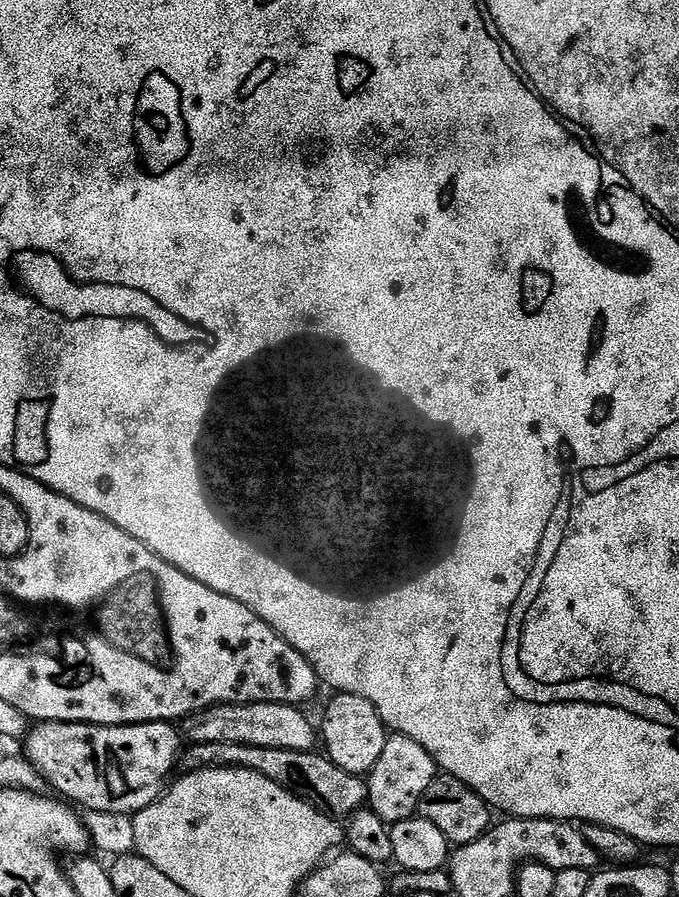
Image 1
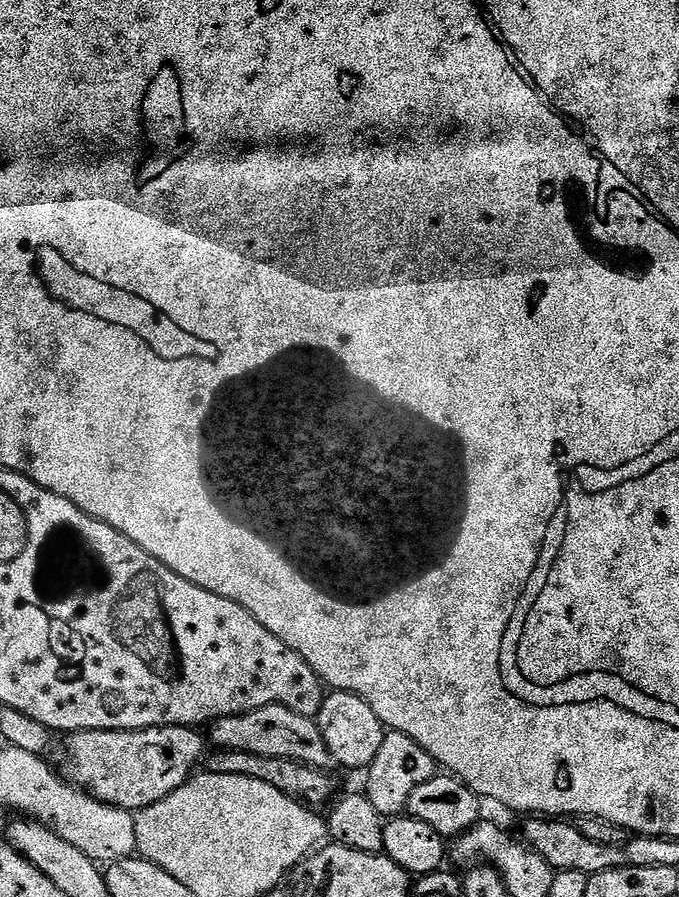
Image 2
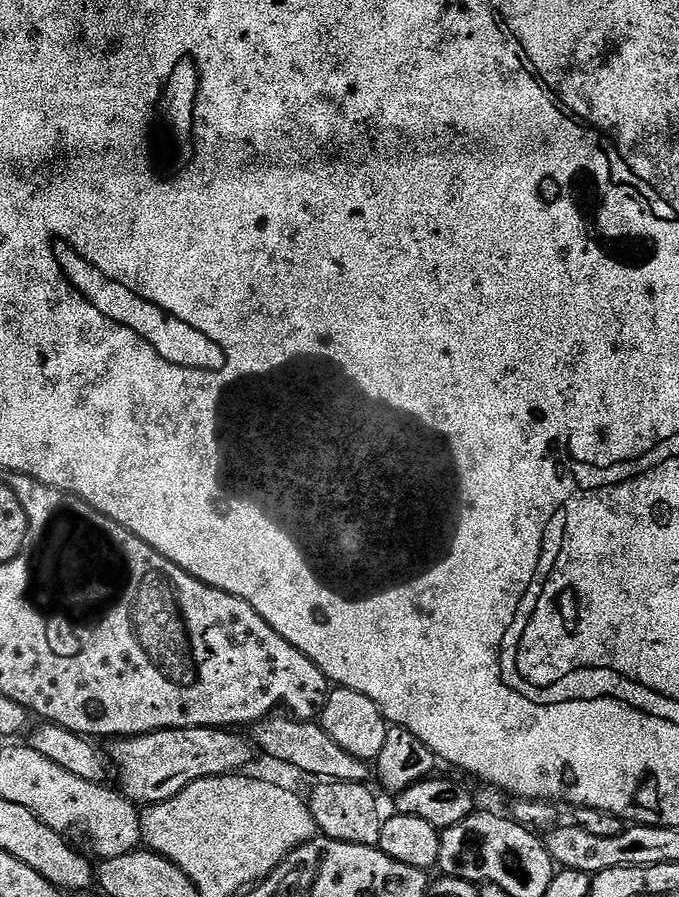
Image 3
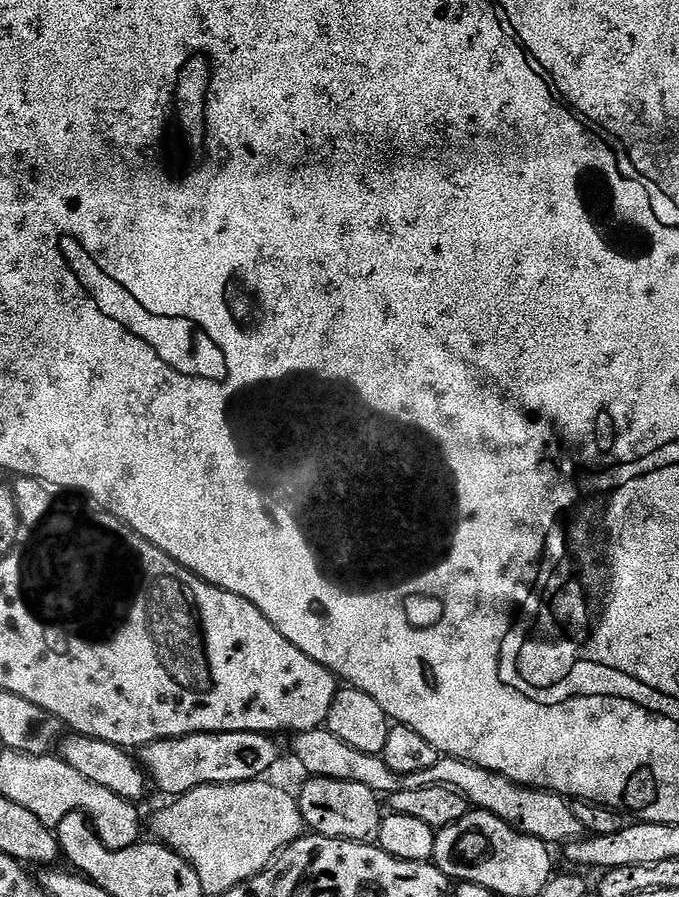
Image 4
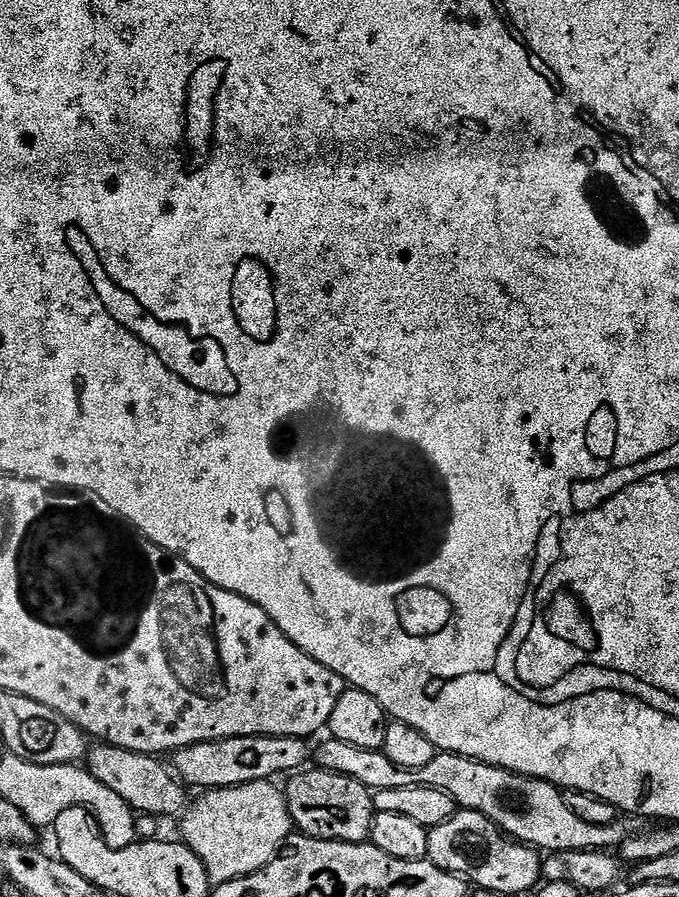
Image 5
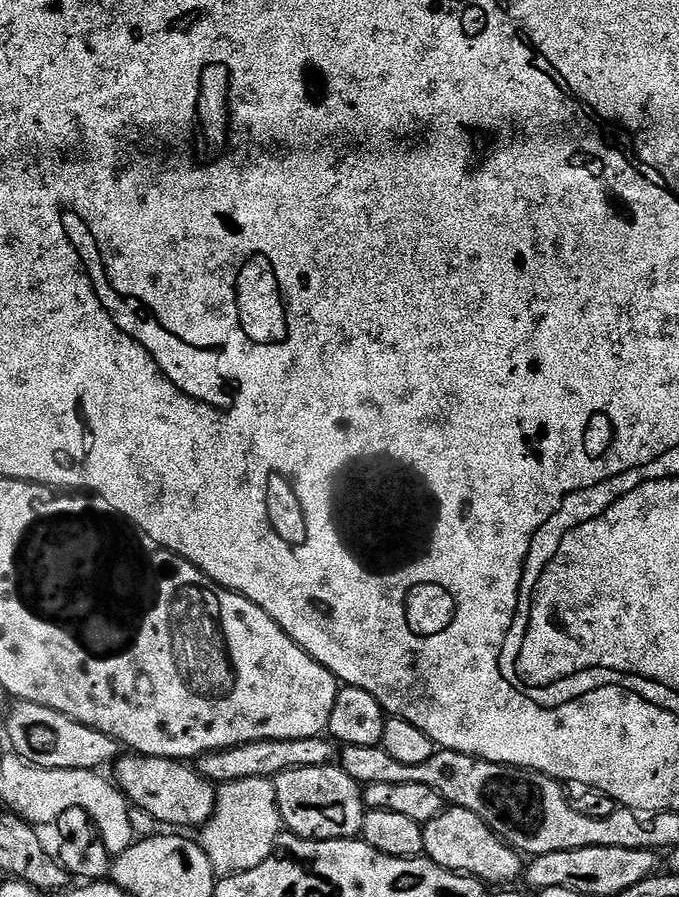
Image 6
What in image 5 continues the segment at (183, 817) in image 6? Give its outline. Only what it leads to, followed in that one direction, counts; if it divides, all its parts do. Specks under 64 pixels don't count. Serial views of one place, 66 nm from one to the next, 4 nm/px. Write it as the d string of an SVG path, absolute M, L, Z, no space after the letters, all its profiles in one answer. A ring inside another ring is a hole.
M103 742L93 743L86 753L86 767L91 776L98 778L102 786L114 790L114 794L118 794L122 802L129 804L133 812L179 817L189 803L189 793L185 785L170 771L169 765L167 768L160 760L163 759L134 750L122 750L118 746Z

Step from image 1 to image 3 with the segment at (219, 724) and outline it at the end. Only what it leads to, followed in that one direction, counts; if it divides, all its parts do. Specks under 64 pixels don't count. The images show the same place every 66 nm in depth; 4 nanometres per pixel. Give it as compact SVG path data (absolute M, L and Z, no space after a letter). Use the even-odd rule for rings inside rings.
M273 714L256 721L250 728L250 739L261 753L264 752L272 760L281 760L308 776L320 776L321 781L337 784L362 784L370 776L370 764L367 760L354 758L354 754L346 754L330 734L319 723L297 720L291 714Z

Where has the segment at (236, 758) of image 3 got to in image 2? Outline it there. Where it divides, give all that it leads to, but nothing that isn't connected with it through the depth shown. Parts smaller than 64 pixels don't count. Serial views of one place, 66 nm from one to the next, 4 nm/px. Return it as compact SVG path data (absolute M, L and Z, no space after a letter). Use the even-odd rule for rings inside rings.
M167 724L165 728L138 730L82 730L67 737L66 776L76 787L133 814L141 808L162 802L187 782L197 771L196 763L205 759L204 740L197 729L183 724Z

